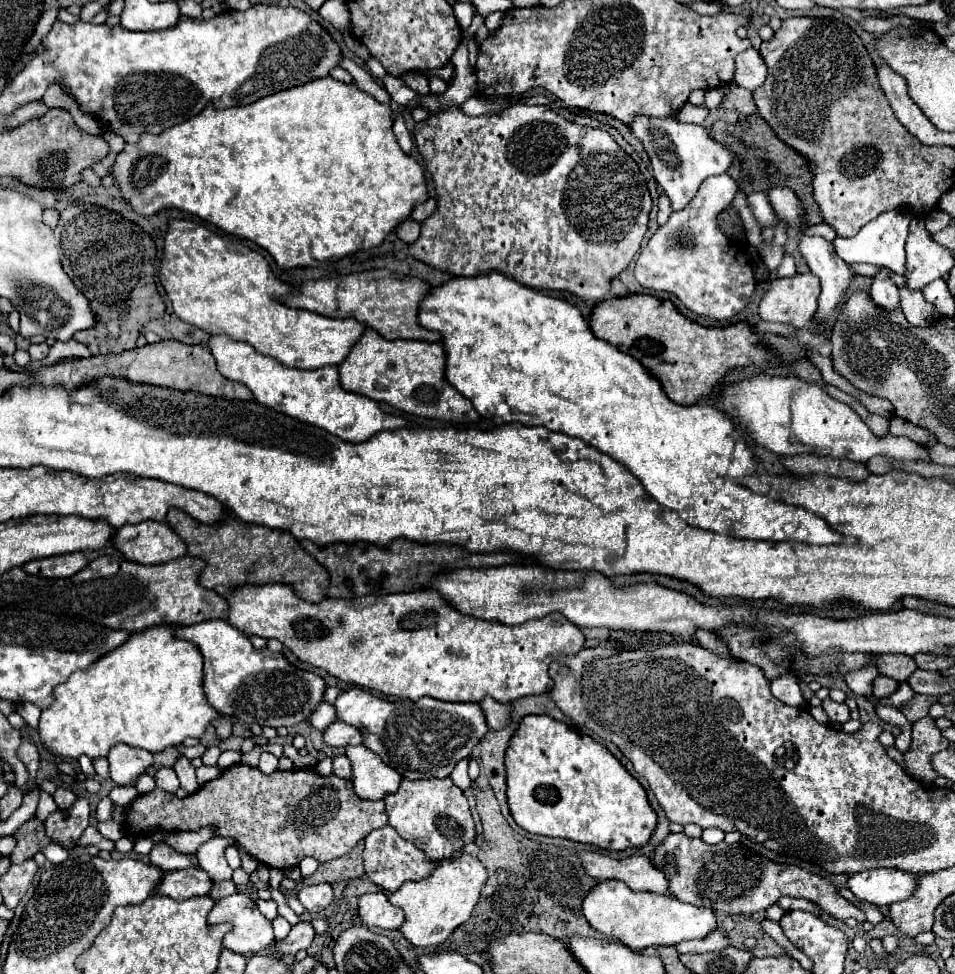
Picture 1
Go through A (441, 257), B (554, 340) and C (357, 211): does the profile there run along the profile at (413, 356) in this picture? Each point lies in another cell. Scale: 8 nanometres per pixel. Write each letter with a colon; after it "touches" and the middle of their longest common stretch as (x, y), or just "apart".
A: apart
B: touches (454, 386)
C: apart

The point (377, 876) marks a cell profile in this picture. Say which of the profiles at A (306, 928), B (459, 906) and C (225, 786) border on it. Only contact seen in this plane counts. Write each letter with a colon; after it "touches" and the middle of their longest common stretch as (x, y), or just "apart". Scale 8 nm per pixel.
A: apart
B: touches (416, 880)
C: touches (374, 830)

